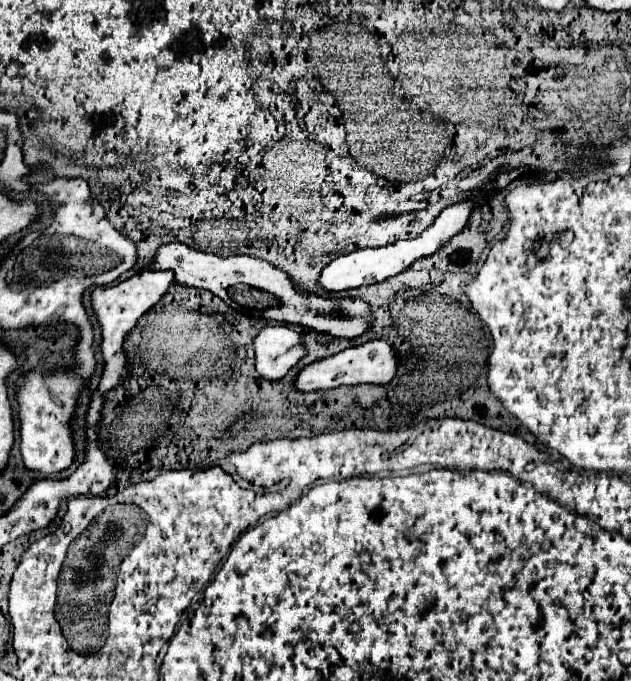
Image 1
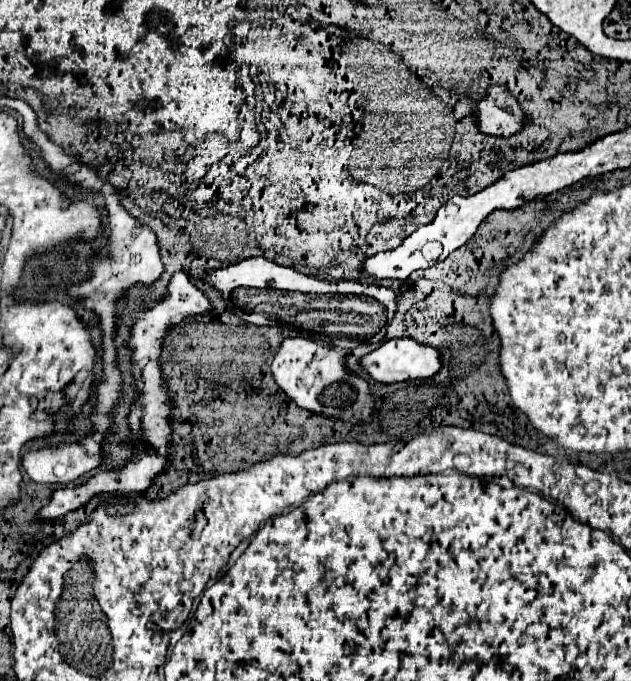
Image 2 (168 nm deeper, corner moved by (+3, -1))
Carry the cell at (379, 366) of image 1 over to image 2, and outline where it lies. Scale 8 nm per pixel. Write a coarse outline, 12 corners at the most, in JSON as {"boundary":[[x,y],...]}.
{"boundary":[[412,338],[386,340],[360,366],[376,382],[434,376],[440,358]]}

